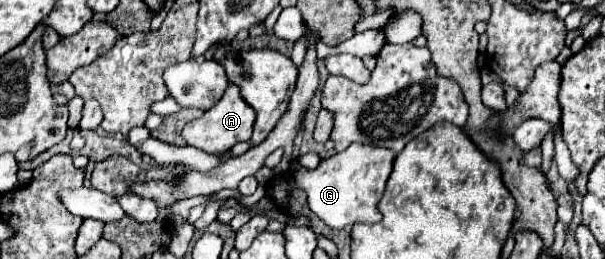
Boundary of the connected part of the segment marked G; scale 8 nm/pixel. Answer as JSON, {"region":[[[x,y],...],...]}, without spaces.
{"region":[[[350,144],[344,152],[334,154],[328,160],[322,160],[322,164],[316,170],[306,170],[296,164],[294,174],[300,188],[304,188],[304,192],[308,194],[310,210],[326,226],[340,230],[356,222],[364,222],[364,224],[380,222],[380,212],[376,204],[380,202],[386,180],[392,172],[394,158],[396,154],[388,148]]]}

